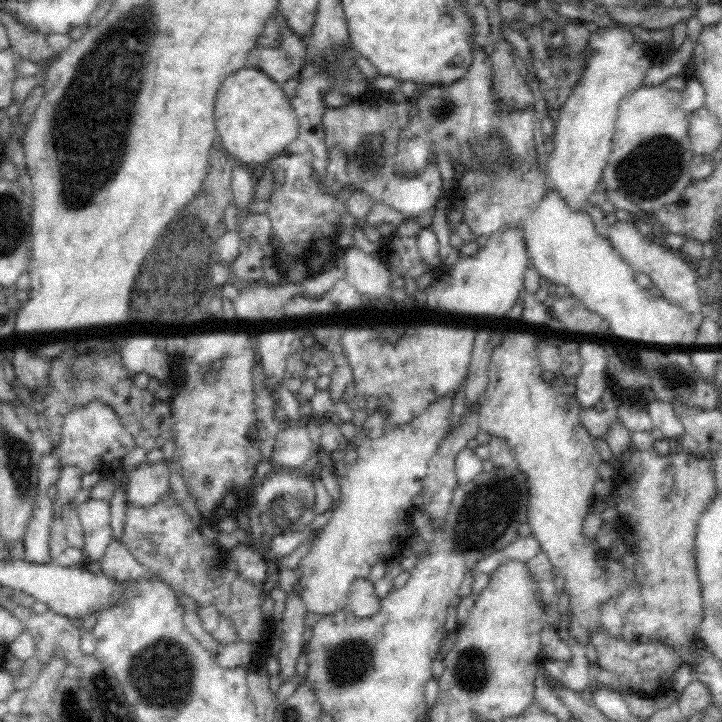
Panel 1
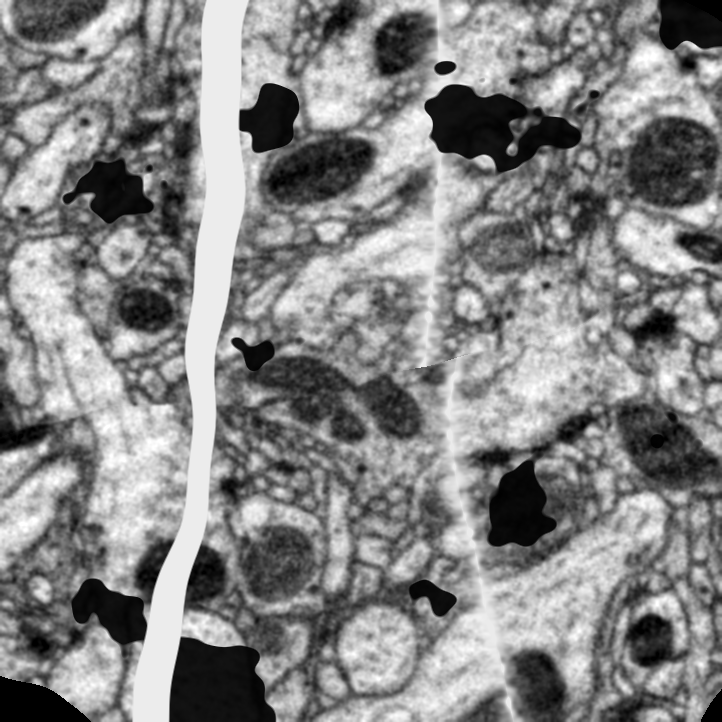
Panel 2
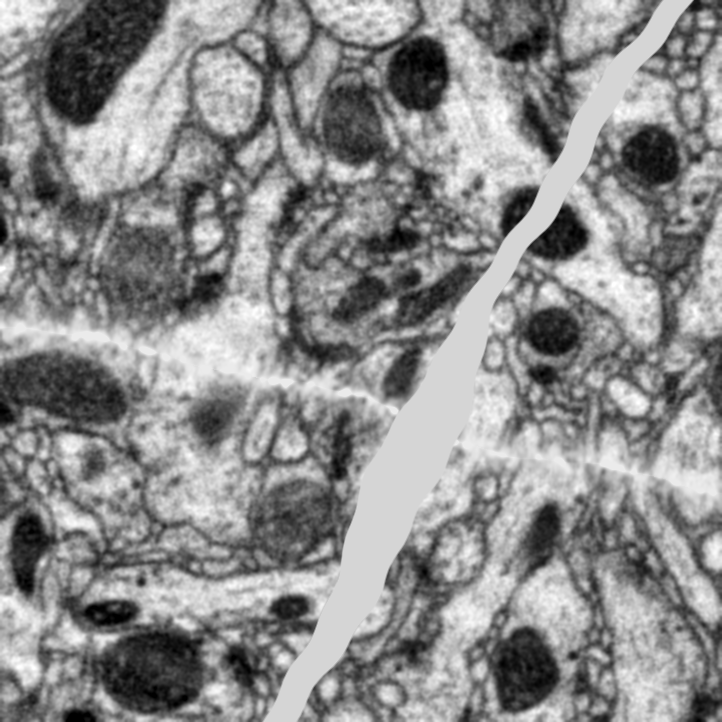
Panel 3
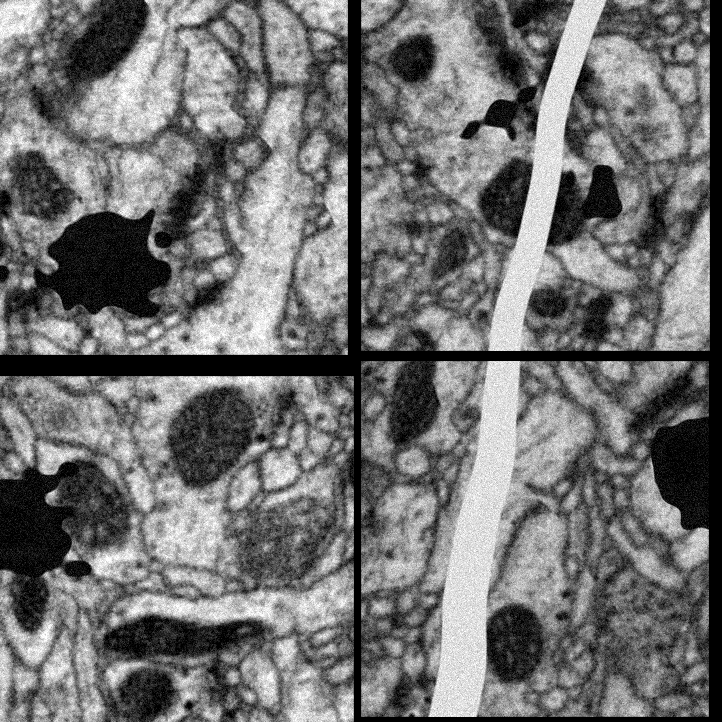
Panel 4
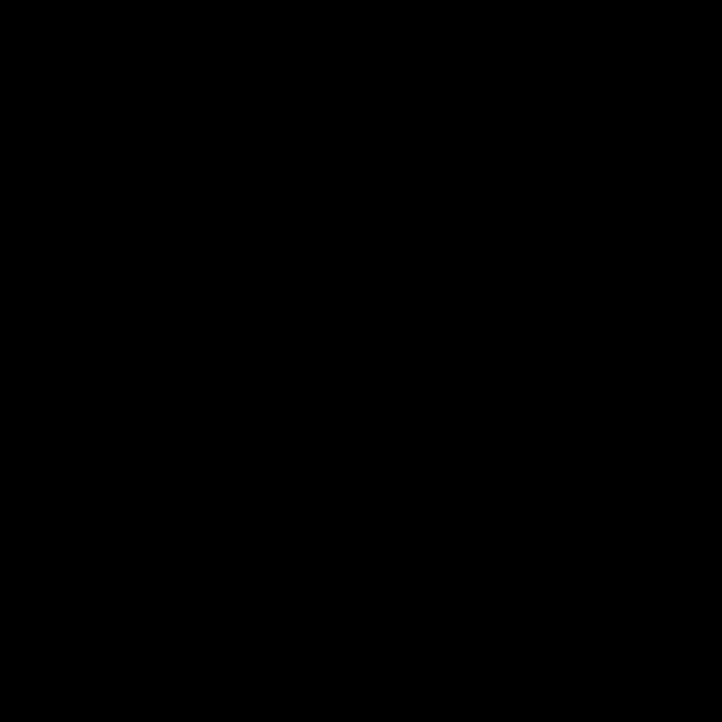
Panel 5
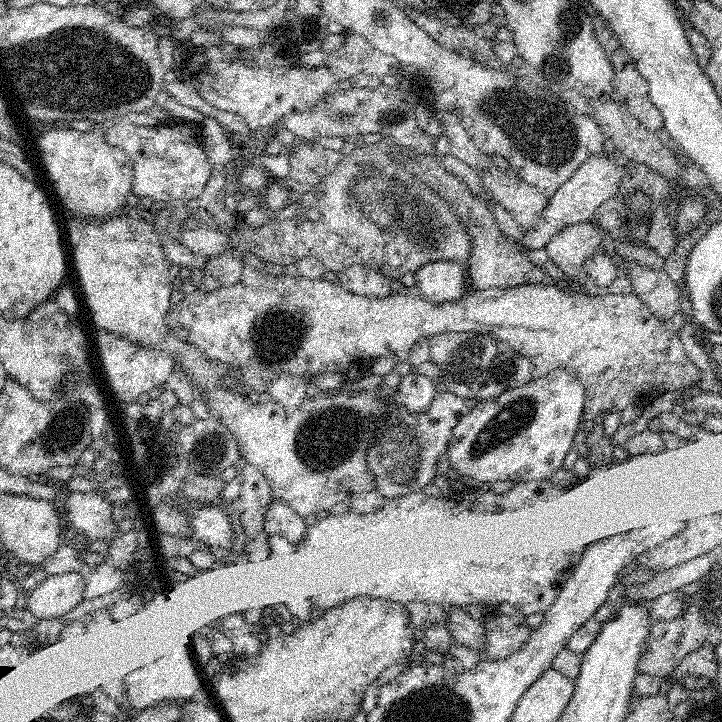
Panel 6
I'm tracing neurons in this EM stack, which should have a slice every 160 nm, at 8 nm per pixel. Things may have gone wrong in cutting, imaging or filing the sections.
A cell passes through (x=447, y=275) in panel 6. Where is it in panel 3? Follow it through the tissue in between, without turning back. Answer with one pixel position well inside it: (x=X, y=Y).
(x=291, y=444)

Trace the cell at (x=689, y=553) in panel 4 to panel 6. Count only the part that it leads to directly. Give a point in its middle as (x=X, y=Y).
(x=537, y=714)

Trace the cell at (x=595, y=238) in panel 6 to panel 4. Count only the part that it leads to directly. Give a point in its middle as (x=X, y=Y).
(x=211, y=411)

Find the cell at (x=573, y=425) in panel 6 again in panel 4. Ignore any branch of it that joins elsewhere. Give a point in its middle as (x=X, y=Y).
(x=392, y=549)

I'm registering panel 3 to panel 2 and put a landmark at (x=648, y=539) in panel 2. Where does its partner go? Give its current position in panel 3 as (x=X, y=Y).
(x=31, y=300)

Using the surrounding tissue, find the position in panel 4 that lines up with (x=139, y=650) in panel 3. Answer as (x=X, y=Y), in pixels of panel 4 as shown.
(x=135, y=678)

